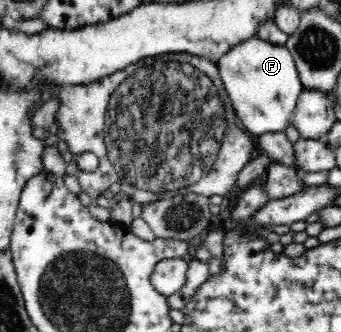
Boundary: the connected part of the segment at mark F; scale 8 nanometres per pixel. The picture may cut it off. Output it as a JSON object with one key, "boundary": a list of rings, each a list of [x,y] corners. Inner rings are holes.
{"boundary":[[[257,36],[250,39],[217,62],[223,87],[244,130],[256,137],[272,132],[285,132],[292,124],[295,104],[303,90],[295,58],[286,46],[272,45]]]}

